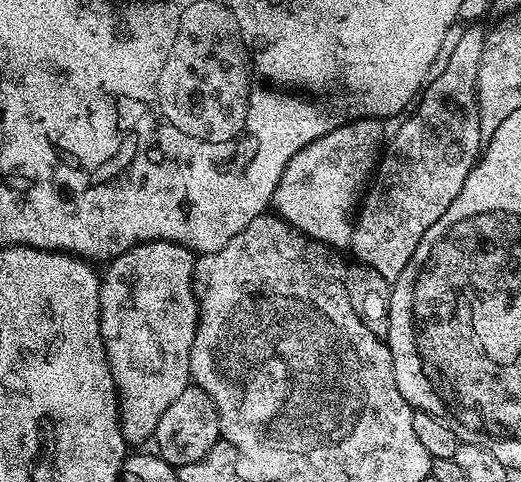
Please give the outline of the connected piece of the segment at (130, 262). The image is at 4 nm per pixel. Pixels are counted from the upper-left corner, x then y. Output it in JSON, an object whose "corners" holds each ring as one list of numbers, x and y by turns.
{"corners":[[149,239,146,243,138,243,132,249,128,249,123,255,116,256,105,264,106,272,101,272,100,278,100,329,102,330,102,340,106,346,106,356,110,362,110,368,114,374,114,380,118,386,118,402,120,404,120,414,122,417,123,431,126,432,127,440,150,439,154,431,158,428,160,417,164,417,164,409,184,393,184,389,191,386,190,378,190,358,192,357,192,341,196,337,198,328,198,298,194,292,194,260,195,252,191,251,183,243,174,243,168,239]]}

